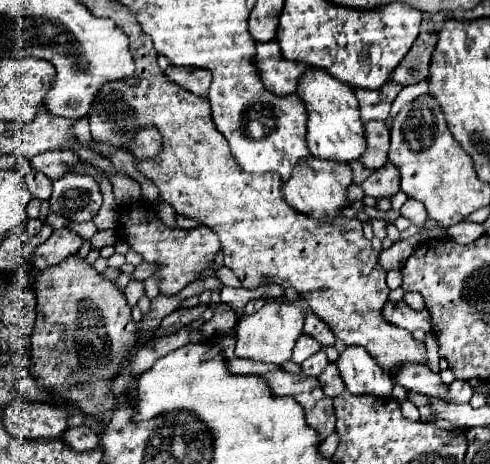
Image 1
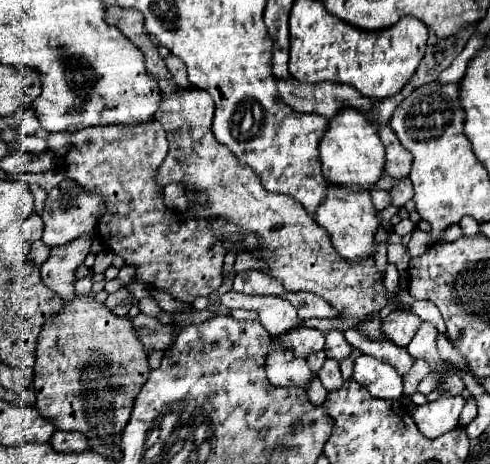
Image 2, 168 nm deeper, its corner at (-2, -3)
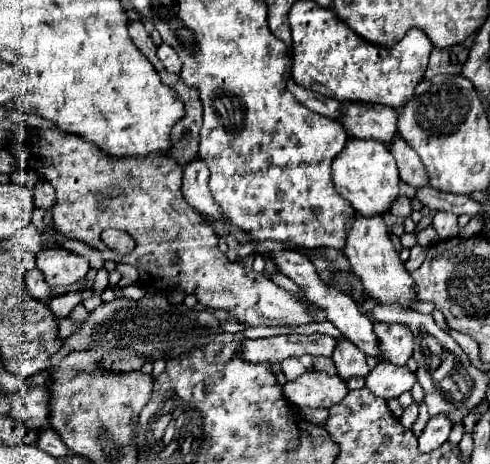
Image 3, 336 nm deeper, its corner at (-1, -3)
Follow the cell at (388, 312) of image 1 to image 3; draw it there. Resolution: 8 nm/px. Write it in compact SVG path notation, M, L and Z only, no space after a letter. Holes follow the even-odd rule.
M374 323L374 333L382 345L382 359L404 365L412 355L412 331L400 323Z

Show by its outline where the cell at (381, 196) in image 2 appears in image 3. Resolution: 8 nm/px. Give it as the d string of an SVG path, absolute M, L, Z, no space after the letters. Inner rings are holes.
M396 197L396 203L392 203L390 213L392 213L392 215L398 215L398 217L408 217L408 215L412 213L410 199L408 199L408 197Z

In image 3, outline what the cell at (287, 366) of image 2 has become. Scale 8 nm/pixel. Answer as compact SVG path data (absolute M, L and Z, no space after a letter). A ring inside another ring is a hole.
M306 371L298 379L284 383L284 397L296 407L330 407L348 393L340 377L330 377L320 371Z

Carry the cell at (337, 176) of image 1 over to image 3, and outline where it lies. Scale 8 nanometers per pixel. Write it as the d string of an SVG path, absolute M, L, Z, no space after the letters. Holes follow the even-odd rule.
M354 215L346 223L346 243L342 247L342 253L346 255L352 271L362 279L364 289L370 297L378 299L380 303L400 303L404 307L410 307L410 303L416 299L412 277L390 241L390 233L382 215L374 215L372 219Z

